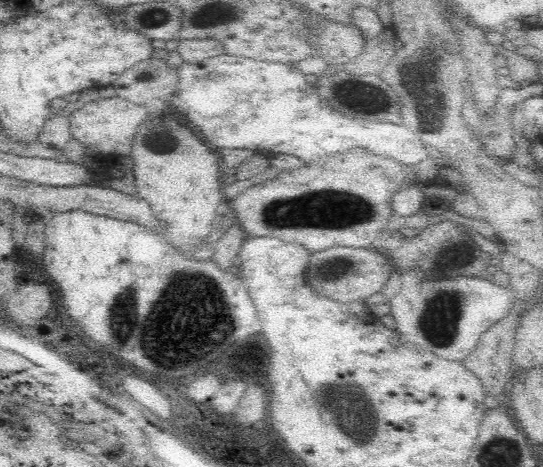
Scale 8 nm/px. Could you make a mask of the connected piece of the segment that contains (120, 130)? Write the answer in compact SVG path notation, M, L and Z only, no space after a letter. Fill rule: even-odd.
M119 96L102 98L88 102L82 108L74 110L69 116L69 131L73 138L80 141L84 147L91 147L101 155L120 154L130 156L134 134L142 122L149 117L142 104L128 102Z

